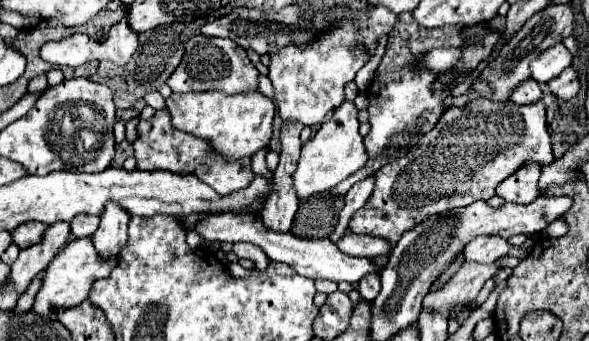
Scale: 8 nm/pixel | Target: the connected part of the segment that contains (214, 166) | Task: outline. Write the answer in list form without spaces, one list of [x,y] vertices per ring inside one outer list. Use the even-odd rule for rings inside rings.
[[[167,110],[155,112],[151,120],[139,120],[137,122],[137,140],[133,142],[133,152],[137,158],[137,168],[145,170],[171,170],[171,172],[193,172],[203,178],[211,188],[215,188],[219,194],[229,194],[235,190],[241,190],[251,182],[251,158],[241,158],[239,162],[227,162],[225,158],[219,158],[207,146],[201,138],[195,138],[187,132],[173,130],[171,126],[171,116]]]

